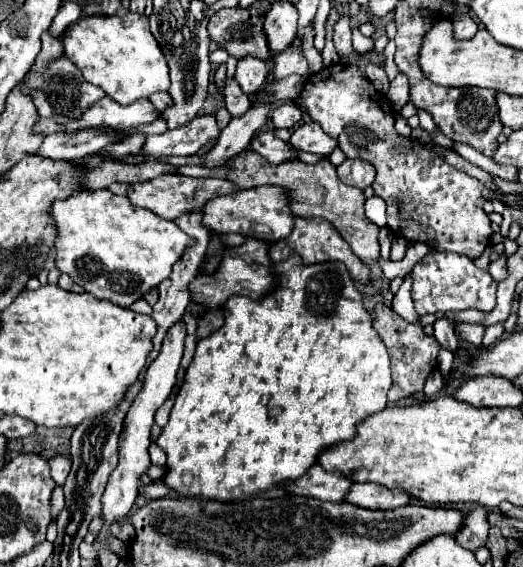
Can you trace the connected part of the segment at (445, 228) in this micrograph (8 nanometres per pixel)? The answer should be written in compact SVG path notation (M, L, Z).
M337 62L309 76L295 104L301 106L315 122L319 122L321 128L339 142L339 148L349 158L361 158L377 168L373 190L387 202L387 226L395 234L407 238L409 242L435 242L435 250L439 252L447 250L469 258L477 258L483 254L483 250L489 246L489 236L493 234L491 220L483 210L483 204L487 202L483 198L483 182L455 170L441 156L431 154L427 144L421 144L413 138L401 138L393 128L395 112L391 110L391 104L387 102L383 92L375 90L371 80L361 72L357 64Z

